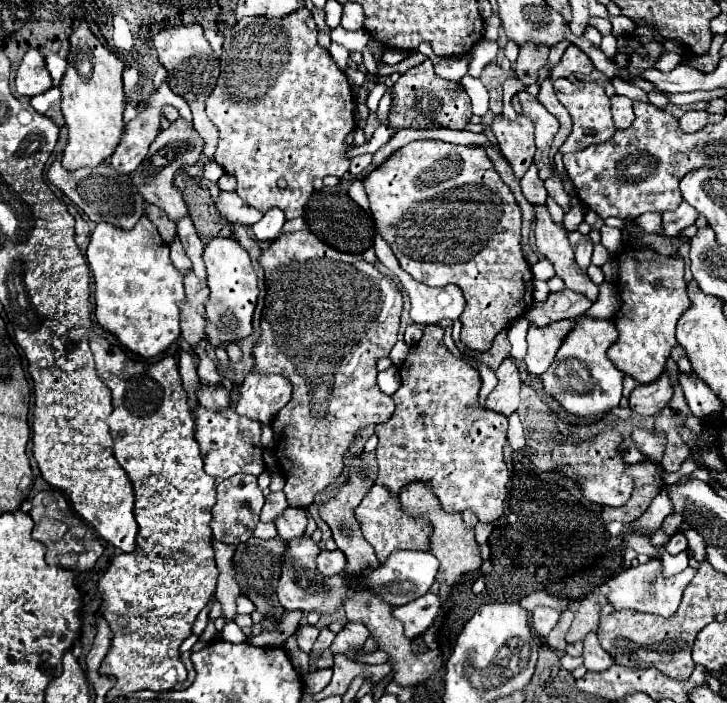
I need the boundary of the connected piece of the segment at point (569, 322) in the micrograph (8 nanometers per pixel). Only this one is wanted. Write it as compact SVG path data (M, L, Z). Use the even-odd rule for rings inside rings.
M563 319L549 323L545 327L535 327L535 323L529 323L527 329L527 355L525 363L529 373L533 375L543 375L547 367L553 363L555 351L563 343L565 335L571 331L575 325L575 319Z

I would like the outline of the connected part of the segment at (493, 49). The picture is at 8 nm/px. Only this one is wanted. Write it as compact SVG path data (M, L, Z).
M481 39L471 51L475 57L473 57L473 63L469 65L469 75L479 77L483 67L489 65L497 57L497 43L489 41L489 39Z

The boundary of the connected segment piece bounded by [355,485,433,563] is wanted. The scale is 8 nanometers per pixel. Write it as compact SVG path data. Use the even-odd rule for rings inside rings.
M375 485L371 489L371 493L357 507L355 515L361 523L363 537L371 543L371 547L375 549L375 555L381 563L385 563L387 557L397 549L409 549L409 551L427 551L429 549L429 537L433 531L431 521L425 519L423 515L415 517L415 515L409 515L407 511L403 511L399 497L391 495L391 491L383 489L381 485Z

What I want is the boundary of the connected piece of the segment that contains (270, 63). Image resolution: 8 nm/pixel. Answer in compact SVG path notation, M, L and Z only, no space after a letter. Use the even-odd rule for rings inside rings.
M297 9L289 15L285 15L283 19L267 19L267 17L245 17L245 19L239 19L231 31L225 35L225 41L223 41L223 49L251 49L255 53L221 53L221 75L219 75L219 81L215 85L215 89L211 91L211 95L207 97L207 115L209 119L217 125L219 129L219 145L217 145L217 153L215 153L215 161L229 173L229 175L235 175L237 179L237 193L241 199L247 199L249 205L253 205L255 209L259 211L269 211L273 207L281 209L285 213L287 219L295 219L295 217L301 217L303 211L305 211L305 205L311 197L311 191L313 191L313 179L315 177L327 177L327 175L333 175L333 177L343 177L349 169L349 159L345 159L345 153L349 151L349 147L345 145L345 137L353 131L355 127L355 119L353 119L353 111L355 111L355 101L353 101L353 93L351 93L351 87L349 87L349 81L345 77L345 73L335 65L335 61L331 59L329 51L319 47L317 43L317 25L313 21L313 15L309 9ZM279 181L287 181L287 187L281 189L277 183Z

